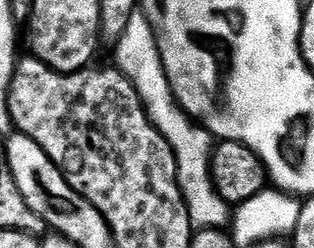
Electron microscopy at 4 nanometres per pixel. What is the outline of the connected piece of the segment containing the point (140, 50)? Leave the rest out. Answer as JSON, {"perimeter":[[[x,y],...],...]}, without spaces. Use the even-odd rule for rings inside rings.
{"perimeter":[[[137,18],[129,22],[128,33],[121,38],[120,45],[116,48],[116,60],[121,75],[127,77],[136,95],[140,97],[148,123],[159,132],[172,151],[176,160],[176,185],[180,188],[180,197],[188,208],[188,217],[193,225],[200,230],[227,229],[230,224],[230,205],[217,194],[212,181],[214,137],[207,128],[195,123],[187,112],[183,112],[172,97],[160,62],[160,52],[156,49],[156,38],[143,19]]]}

